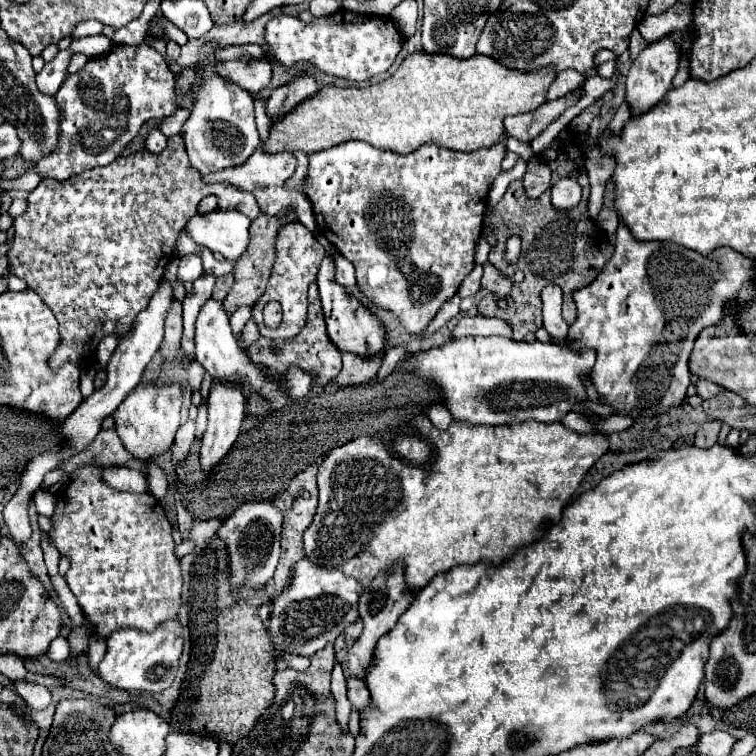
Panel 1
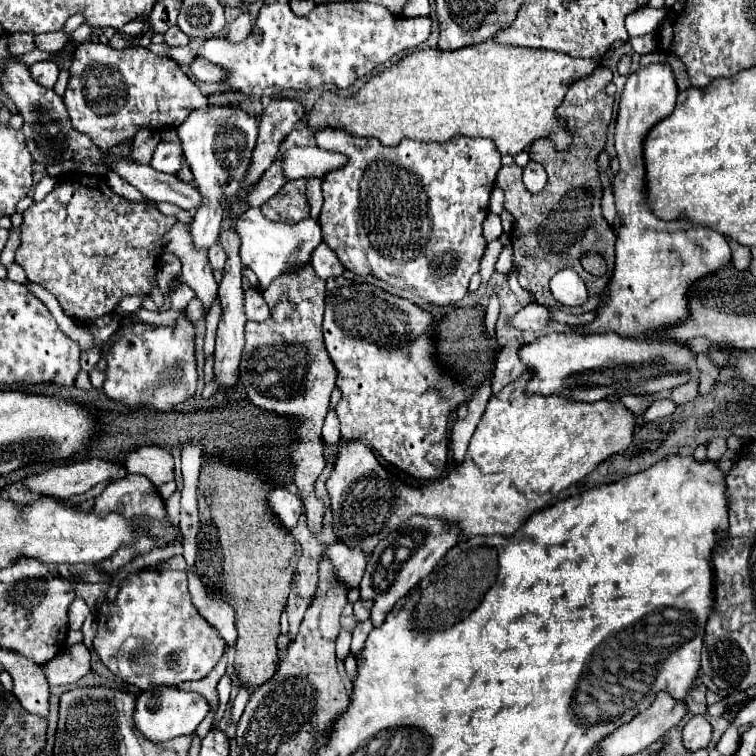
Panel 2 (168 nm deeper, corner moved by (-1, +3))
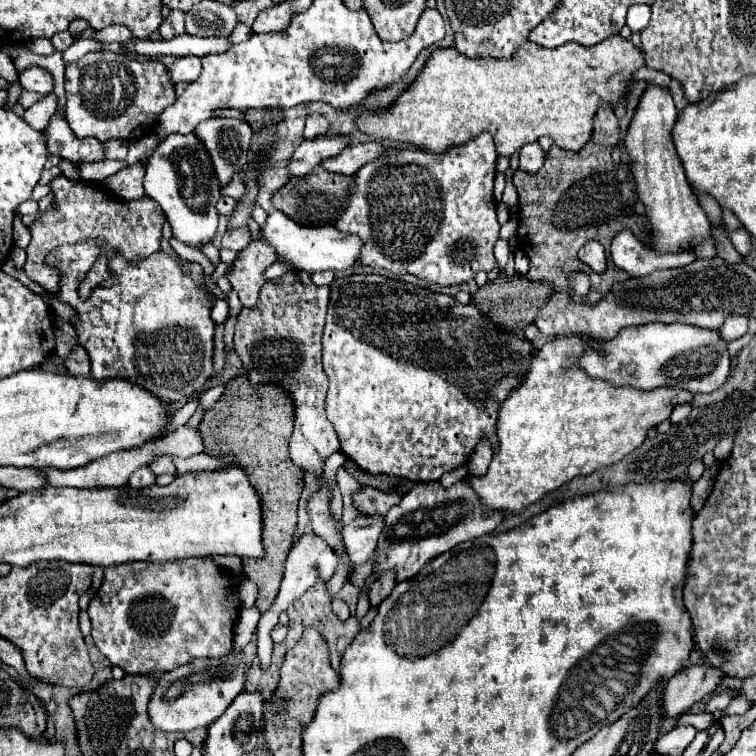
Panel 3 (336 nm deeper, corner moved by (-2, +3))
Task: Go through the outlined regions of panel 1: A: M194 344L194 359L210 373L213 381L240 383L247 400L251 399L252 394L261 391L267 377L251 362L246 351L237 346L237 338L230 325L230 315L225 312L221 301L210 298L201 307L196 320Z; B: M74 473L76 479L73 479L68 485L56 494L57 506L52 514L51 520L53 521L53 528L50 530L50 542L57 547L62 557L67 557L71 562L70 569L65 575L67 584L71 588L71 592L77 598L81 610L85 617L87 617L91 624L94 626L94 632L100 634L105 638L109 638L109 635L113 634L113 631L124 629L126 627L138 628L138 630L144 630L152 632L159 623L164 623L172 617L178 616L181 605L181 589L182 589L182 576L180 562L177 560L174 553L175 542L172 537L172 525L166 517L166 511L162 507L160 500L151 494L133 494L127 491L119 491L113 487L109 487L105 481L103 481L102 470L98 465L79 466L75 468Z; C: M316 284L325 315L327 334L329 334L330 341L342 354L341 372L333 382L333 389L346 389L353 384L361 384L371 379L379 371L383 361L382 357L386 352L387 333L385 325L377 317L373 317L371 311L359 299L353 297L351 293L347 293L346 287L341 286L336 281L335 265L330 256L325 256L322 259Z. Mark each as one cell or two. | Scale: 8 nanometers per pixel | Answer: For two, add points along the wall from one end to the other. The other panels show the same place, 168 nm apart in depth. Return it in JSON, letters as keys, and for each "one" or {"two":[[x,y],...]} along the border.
{"A":"one","B":"one","C":{"two":[[342,354],[352,353],[362,357],[379,355],[381,357]]}}

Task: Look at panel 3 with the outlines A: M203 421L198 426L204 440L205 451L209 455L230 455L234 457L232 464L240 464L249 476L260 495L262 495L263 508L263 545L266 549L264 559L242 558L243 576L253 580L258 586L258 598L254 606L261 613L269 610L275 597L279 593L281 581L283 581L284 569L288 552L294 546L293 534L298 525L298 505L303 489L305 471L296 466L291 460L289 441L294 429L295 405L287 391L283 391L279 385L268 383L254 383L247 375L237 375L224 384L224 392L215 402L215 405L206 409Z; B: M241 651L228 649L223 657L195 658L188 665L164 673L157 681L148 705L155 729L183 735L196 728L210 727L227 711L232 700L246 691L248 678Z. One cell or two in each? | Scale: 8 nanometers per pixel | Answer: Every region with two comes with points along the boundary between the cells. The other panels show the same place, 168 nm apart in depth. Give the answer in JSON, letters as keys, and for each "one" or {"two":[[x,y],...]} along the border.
{"A":"one","B":"one"}

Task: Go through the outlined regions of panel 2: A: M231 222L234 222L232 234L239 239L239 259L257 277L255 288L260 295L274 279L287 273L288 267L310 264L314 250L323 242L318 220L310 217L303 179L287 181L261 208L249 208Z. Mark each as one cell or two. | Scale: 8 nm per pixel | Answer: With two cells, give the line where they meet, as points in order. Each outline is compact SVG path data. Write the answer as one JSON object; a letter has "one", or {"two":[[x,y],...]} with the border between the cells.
{"A":{"two":[[260,208],[261,213],[272,221],[293,224],[309,217]]}}

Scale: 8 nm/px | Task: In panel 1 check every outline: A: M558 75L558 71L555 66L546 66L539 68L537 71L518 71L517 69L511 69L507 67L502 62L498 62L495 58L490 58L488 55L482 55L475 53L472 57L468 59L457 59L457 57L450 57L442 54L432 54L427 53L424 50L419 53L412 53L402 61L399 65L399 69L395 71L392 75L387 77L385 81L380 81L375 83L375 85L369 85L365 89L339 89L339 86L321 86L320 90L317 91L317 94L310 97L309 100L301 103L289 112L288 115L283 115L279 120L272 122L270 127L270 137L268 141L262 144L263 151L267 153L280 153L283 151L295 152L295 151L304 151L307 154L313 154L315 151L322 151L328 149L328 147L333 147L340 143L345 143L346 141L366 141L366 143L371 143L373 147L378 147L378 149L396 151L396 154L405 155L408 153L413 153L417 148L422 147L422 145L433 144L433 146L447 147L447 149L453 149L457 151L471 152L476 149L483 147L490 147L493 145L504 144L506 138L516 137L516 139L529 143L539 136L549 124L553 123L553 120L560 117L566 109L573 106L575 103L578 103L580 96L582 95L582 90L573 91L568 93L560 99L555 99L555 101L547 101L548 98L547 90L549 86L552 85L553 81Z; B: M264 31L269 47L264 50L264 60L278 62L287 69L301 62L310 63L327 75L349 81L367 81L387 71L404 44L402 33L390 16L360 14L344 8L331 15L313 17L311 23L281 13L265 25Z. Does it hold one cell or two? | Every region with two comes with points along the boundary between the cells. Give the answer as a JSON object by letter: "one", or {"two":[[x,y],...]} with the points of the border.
{"A":{"two":[[547,101],[530,112],[509,115],[503,121],[505,132],[508,135]]},"B":"one"}

